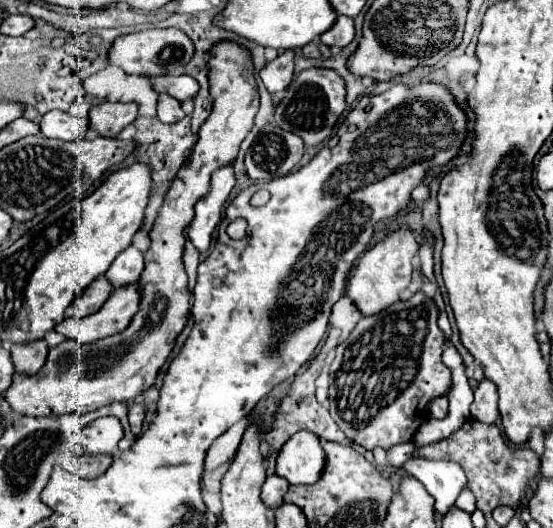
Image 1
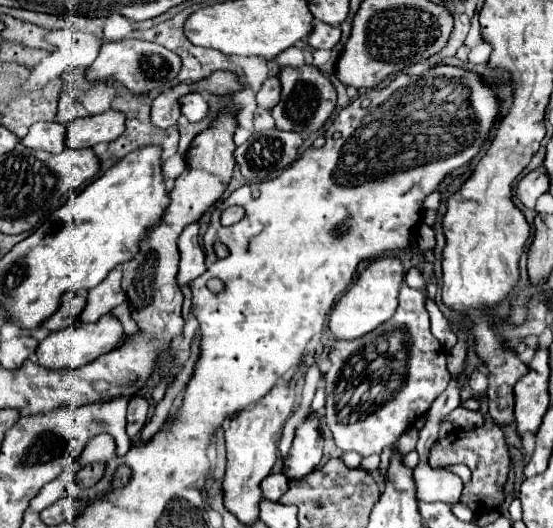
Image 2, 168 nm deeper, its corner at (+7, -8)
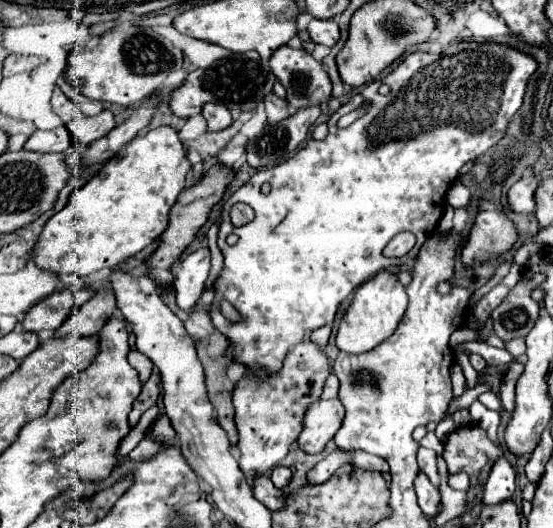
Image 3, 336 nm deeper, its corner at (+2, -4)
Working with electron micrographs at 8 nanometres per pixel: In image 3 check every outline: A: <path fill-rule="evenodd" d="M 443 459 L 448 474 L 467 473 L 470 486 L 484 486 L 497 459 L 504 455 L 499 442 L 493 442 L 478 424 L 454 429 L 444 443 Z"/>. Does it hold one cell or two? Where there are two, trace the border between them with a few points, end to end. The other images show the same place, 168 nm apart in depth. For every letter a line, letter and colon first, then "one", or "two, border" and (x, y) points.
A: one

